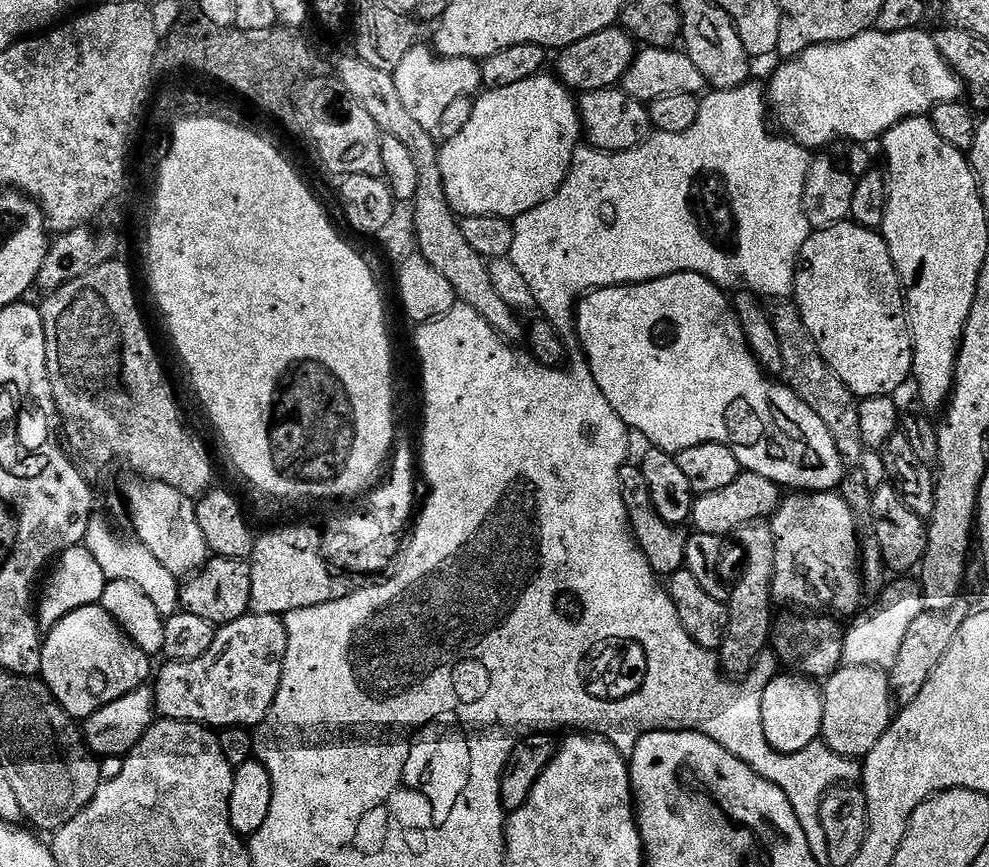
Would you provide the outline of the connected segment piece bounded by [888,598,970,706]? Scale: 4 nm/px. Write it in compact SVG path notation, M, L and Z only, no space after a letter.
M964 598L957 600L956 604L945 612L925 610L911 623L910 630L903 639L902 650L899 651L892 670L888 672L888 681L892 684L892 694L897 705L903 706L914 702L914 698L922 694L922 686L930 682L930 674L938 670L938 662L946 658L946 650L950 650L950 646L954 643L954 634L958 634L962 622L966 622L966 618L970 615L970 607L968 608L966 600Z

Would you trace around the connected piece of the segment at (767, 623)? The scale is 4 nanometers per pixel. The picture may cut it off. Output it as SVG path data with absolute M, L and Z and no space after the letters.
M756 520L740 528L736 534L744 550L744 568L736 582L733 583L726 601L728 605L728 625L726 638L718 649L721 669L729 677L743 678L756 665L756 659L769 647L774 625L772 618L772 599L775 543L772 525L768 520Z

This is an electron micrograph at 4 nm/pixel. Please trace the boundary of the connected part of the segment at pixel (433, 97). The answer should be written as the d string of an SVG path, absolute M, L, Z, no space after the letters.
M423 46L411 48L406 58L398 62L394 75L398 95L402 97L406 110L423 128L436 130L442 122L442 114L449 106L463 96L475 97L481 91L484 79L480 69L481 61L470 58L450 58L440 55L431 47L428 48Z

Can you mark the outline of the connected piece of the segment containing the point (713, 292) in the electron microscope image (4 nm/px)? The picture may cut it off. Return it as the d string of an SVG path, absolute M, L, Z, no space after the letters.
M679 272L650 282L622 284L619 288L598 288L595 292L589 292L574 309L574 336L580 339L580 344L584 347L583 355L588 361L588 369L594 374L594 382L598 382L598 390L606 394L606 402L614 406L618 418L622 418L622 422L628 425L633 433L641 432L653 448L675 454L690 450L690 446L725 444L730 450L734 450L734 458L738 458L743 471L762 474L762 478L770 478L785 489L805 492L831 492L839 489L845 479L846 465L838 454L838 446L834 446L834 438L830 438L830 430L826 430L826 422L822 422L822 418L818 418L818 414L814 414L814 410L806 406L804 399L793 388L773 378L760 367L742 334L742 326L729 297L727 300L724 296L727 296L725 289L710 282L702 274L693 272Z

